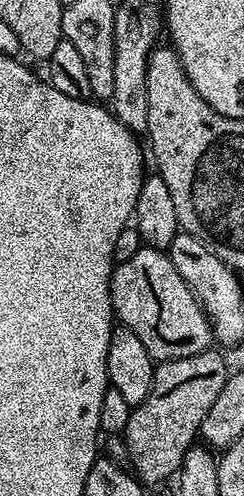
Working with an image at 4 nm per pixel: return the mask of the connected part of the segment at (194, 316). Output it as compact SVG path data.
M142 246L134 257L121 264L116 263L109 277L109 297L116 321L138 335L155 362L194 356L206 351L212 345L212 324L209 323L205 308L202 307L189 284L183 282L182 275L175 269L168 253L162 249Z

